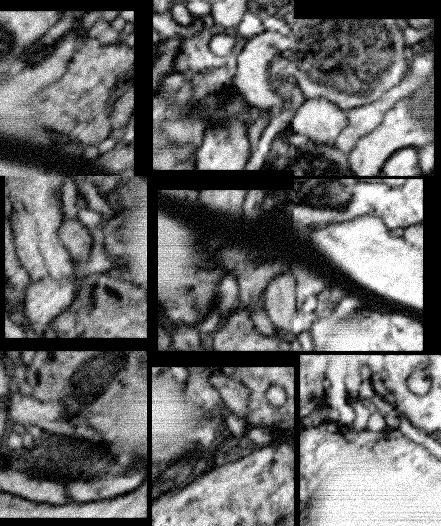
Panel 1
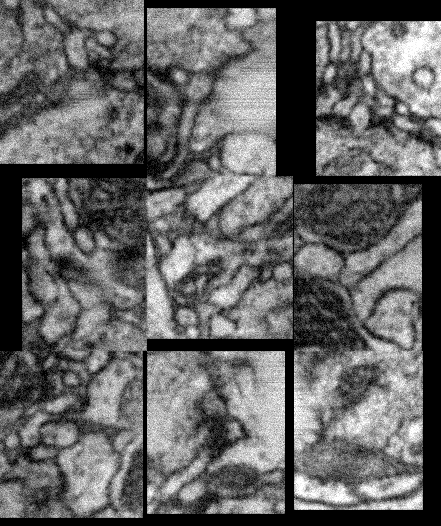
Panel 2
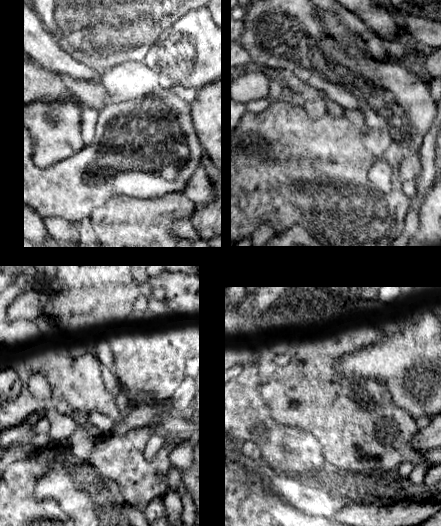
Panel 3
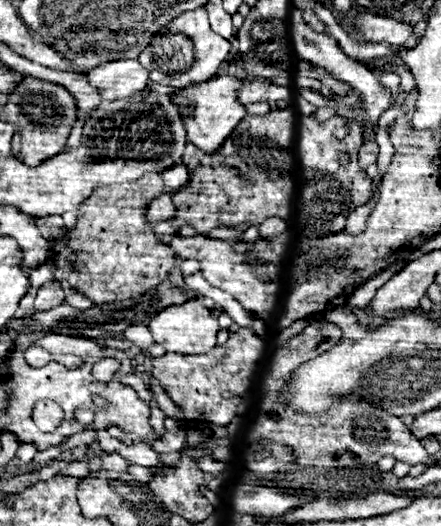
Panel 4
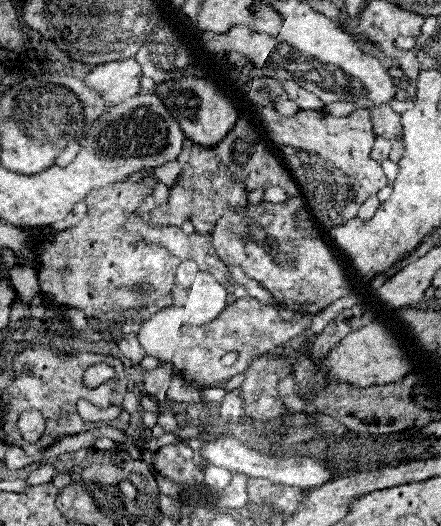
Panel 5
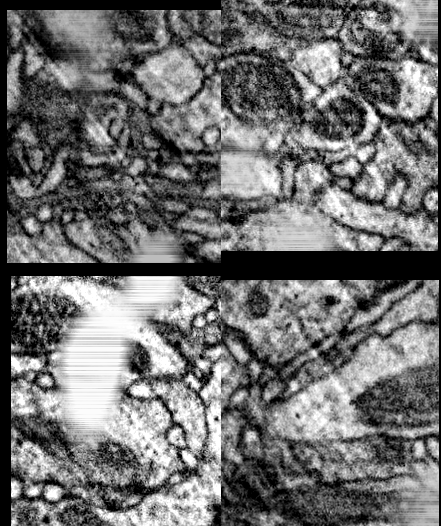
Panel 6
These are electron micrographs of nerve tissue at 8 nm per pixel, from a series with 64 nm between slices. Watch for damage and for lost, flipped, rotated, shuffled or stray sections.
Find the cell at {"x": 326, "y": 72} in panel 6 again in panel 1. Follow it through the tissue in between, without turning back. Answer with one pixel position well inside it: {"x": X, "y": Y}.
{"x": 318, "y": 119}

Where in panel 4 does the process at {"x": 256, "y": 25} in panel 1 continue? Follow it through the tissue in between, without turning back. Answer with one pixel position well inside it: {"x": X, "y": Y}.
{"x": 221, "y": 22}

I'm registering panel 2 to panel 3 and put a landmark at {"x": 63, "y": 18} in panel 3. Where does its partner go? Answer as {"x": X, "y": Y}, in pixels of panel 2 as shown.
{"x": 383, "y": 203}

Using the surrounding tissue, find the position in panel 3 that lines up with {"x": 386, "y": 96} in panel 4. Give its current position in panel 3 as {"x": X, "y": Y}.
{"x": 423, "y": 102}

